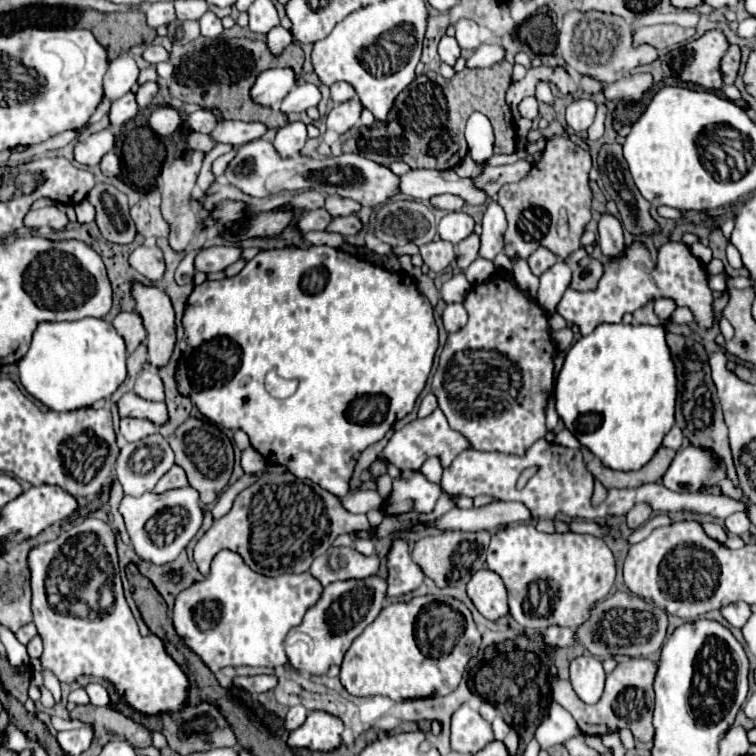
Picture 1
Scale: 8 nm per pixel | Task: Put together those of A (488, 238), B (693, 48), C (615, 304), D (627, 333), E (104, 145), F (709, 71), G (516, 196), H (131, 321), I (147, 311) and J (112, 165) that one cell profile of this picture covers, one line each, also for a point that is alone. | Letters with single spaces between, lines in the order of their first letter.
A
B F
C
D
E
G
H
I
J

